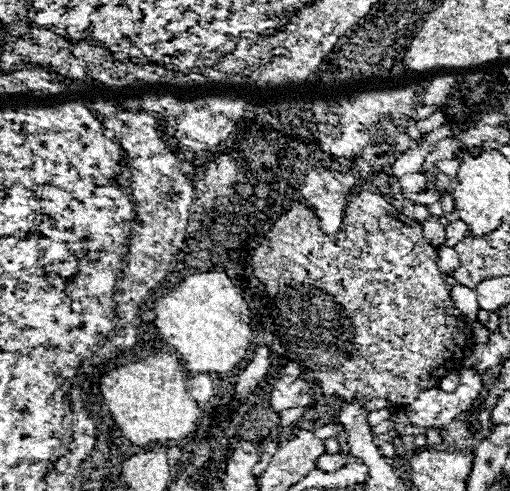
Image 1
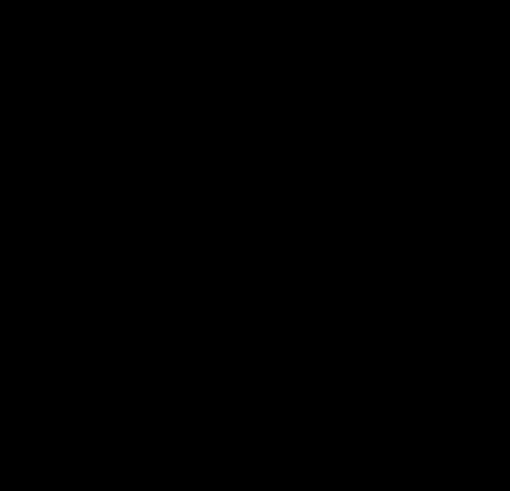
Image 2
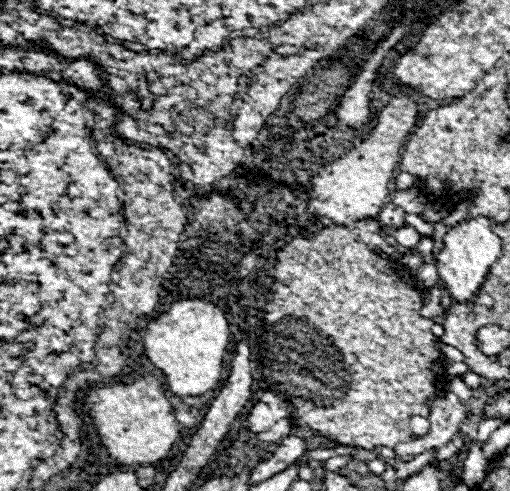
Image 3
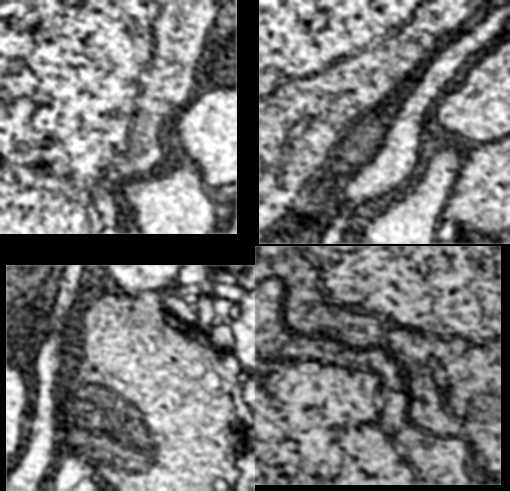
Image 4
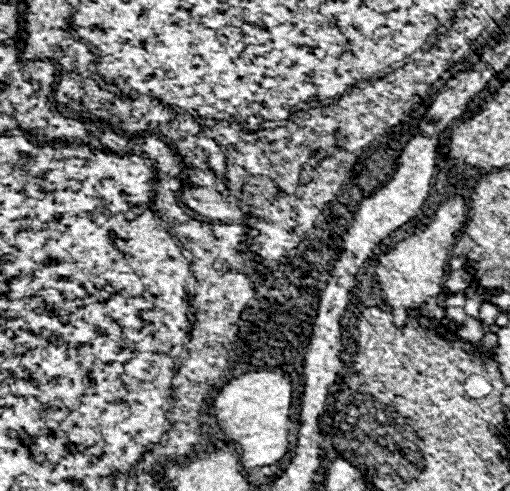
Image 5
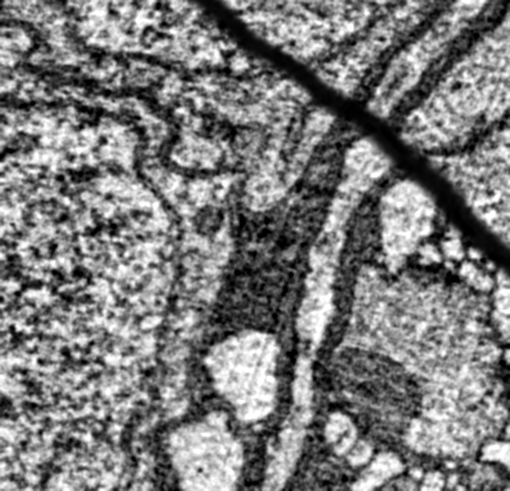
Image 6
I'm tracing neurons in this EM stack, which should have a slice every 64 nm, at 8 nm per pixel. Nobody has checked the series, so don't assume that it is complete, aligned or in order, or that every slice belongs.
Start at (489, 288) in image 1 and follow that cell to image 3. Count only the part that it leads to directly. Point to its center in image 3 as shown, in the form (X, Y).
(492, 341)

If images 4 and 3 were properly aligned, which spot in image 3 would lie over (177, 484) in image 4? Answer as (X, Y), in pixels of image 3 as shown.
(378, 422)

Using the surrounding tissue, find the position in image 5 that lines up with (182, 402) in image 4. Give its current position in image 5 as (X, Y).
(446, 408)

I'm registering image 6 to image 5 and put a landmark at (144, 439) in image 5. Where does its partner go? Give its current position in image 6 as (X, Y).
(129, 404)

